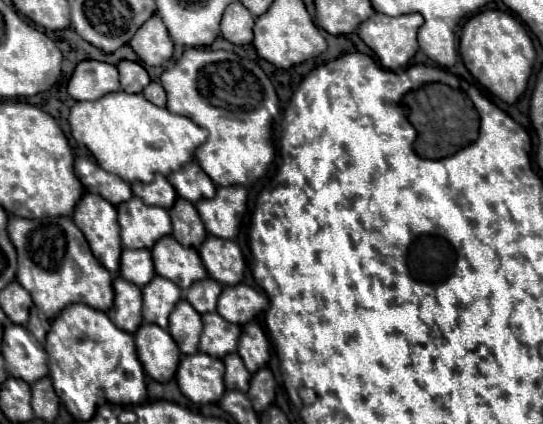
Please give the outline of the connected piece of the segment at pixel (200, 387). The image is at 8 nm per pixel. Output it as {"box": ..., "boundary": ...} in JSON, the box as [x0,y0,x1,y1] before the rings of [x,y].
{"box":[177,353,225,403],"boundary":[[[207,353],[185,355],[177,369],[177,383],[193,403],[217,403],[225,391],[223,361]]]}

